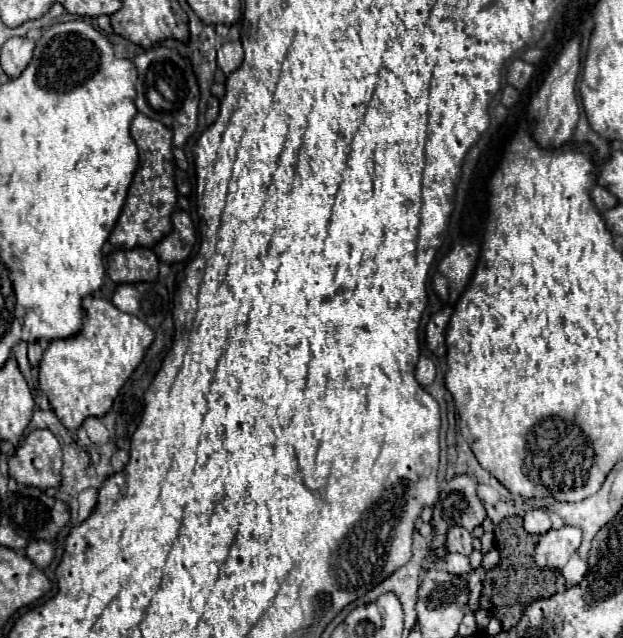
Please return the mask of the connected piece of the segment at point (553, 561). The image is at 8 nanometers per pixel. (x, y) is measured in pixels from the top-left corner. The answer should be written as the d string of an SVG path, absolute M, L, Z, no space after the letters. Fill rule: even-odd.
M562 526L560 530L548 530L540 536L540 542L536 544L534 560L538 568L550 568L560 572L568 558L578 550L582 540L582 532L574 526Z

